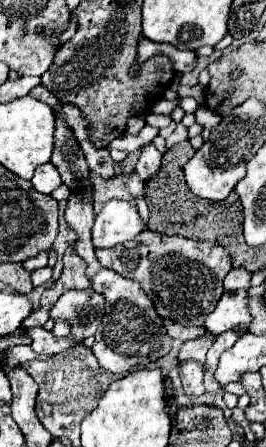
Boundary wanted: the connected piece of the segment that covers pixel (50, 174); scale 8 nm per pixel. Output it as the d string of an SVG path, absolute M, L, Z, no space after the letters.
M47 162L47 164L39 166L39 168L35 168L35 174L31 178L31 184L33 184L33 188L37 192L51 194L55 188L61 186L61 176L59 176L57 168L51 162Z

